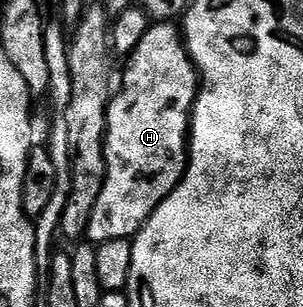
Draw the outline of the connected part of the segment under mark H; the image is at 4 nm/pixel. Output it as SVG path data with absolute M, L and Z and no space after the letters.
M153 22L126 63L124 84L119 84L108 104L106 177L86 232L87 242L93 245L135 237L154 209L179 185L188 167L190 116L200 76L188 56L181 28L175 22Z

